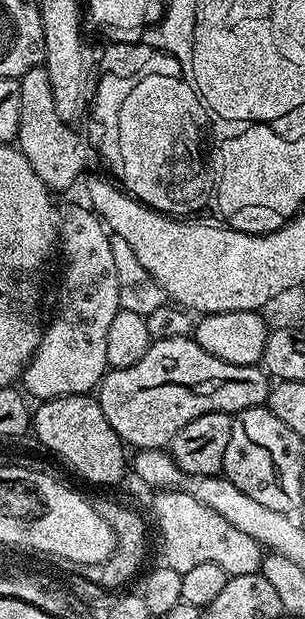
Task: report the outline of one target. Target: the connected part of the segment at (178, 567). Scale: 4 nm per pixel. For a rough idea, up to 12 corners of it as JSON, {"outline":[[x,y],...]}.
{"outline":[[182,488],[160,490],[163,561],[258,574],[262,547]]}

